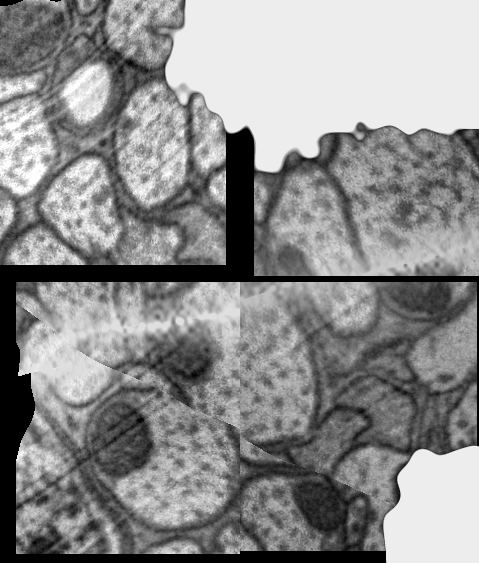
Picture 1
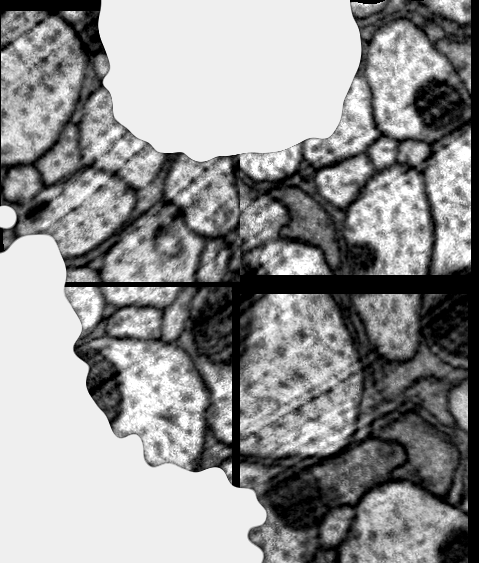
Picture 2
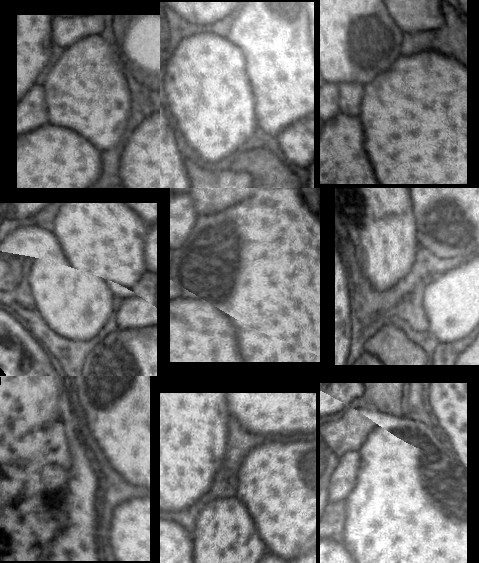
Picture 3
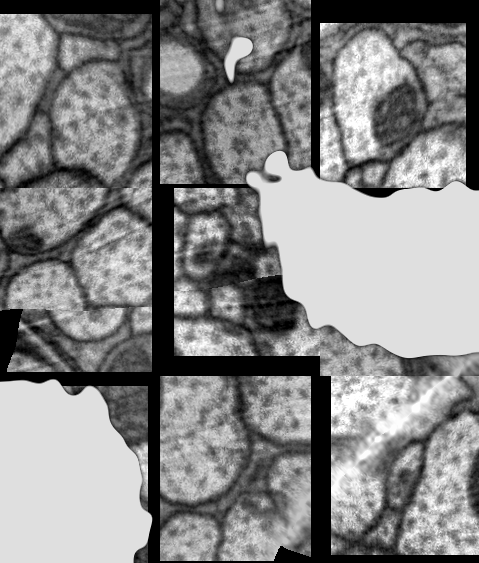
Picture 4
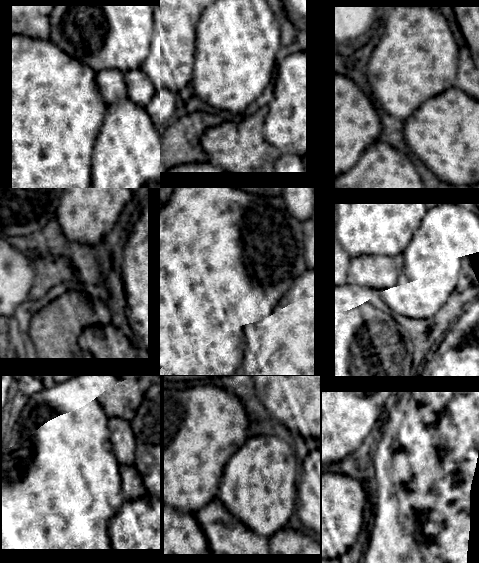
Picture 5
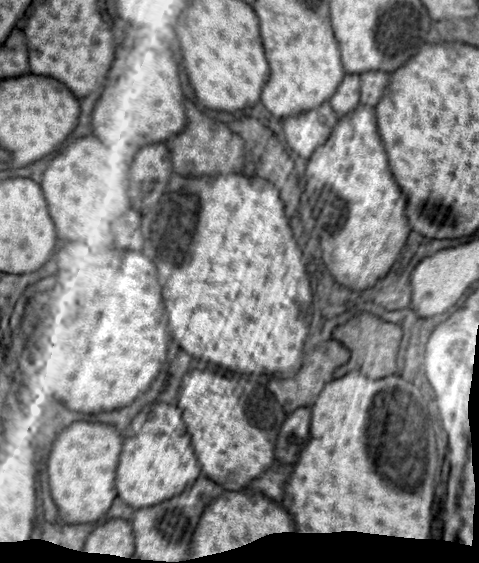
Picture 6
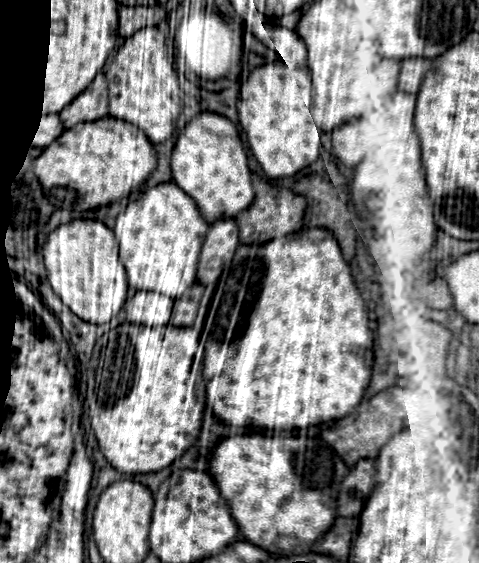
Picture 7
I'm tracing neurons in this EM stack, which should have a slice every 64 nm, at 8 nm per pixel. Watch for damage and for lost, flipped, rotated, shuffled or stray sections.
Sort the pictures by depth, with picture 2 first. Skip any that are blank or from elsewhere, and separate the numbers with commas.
2, 5, 1, 3, 7, 6, 4

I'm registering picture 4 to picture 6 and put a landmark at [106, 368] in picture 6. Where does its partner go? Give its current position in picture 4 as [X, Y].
[194, 459]

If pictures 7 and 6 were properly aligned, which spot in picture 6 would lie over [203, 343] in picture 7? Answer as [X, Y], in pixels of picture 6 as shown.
[156, 263]

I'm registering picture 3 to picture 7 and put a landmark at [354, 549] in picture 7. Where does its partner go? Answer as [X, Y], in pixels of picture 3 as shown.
[346, 535]

